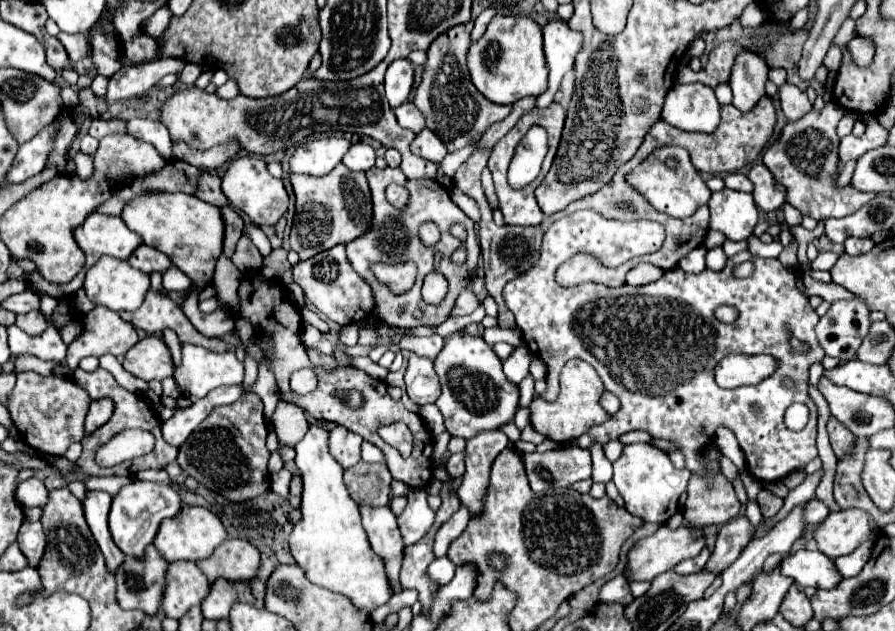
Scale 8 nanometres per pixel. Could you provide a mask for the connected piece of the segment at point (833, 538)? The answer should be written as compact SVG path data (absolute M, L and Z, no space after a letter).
M859 508L831 512L815 532L817 548L829 558L839 558L855 550L861 542L875 540L877 532L869 518L871 516Z

